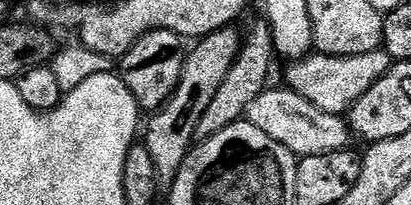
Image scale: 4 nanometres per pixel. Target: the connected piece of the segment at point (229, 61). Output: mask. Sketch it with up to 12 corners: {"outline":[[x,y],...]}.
{"outline":[[243,36],[189,48],[172,97],[145,124],[159,188],[176,181]]}

